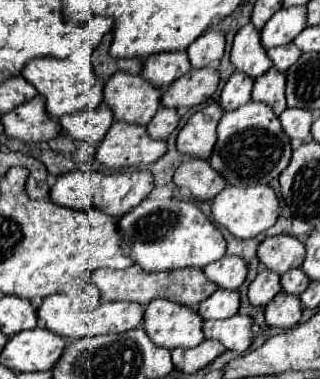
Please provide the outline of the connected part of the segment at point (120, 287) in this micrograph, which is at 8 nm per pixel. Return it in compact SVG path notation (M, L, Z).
M129 266L125 270L111 270L111 268L99 268L95 270L89 280L101 290L101 300L129 300L137 304L149 304L155 298L167 298L191 308L197 308L199 302L209 298L217 286L203 274L201 268L179 268L179 270L167 270L167 272L145 272L139 266Z

